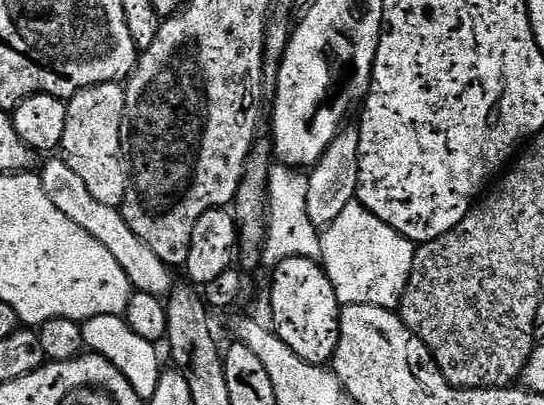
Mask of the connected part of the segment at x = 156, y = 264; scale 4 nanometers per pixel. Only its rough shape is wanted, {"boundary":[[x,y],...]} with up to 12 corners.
{"boundary":[[63,157],[38,174],[46,197],[110,249],[135,290],[159,299],[174,278],[120,209],[101,205]]}

